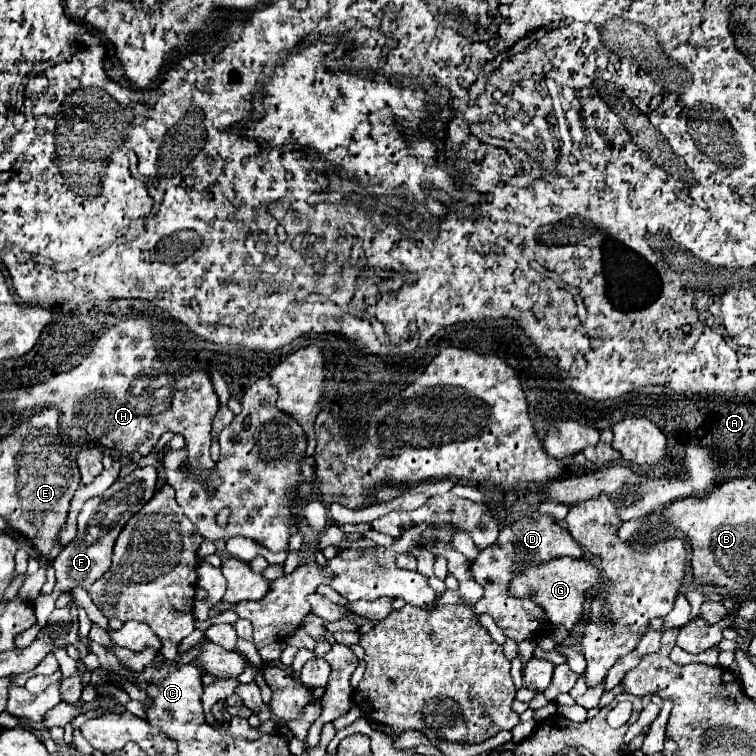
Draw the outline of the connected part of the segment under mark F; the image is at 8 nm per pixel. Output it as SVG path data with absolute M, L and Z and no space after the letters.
M144 466L136 468L130 476L126 476L120 482L114 482L102 496L90 498L82 512L78 514L78 534L76 538L62 548L62 552L56 556L52 562L56 570L56 590L72 590L74 586L82 586L88 590L94 580L98 580L108 568L110 568L110 558L112 558L112 546L126 526L126 522L154 496L154 486L156 486L156 468L154 466Z

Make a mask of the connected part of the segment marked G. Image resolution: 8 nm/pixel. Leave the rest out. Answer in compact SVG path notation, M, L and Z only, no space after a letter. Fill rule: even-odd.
M552 558L548 562L528 566L522 572L516 572L508 584L508 594L512 598L530 598L546 612L550 624L562 624L570 630L582 616L582 602L586 594L590 594L598 584L600 572L588 560Z

